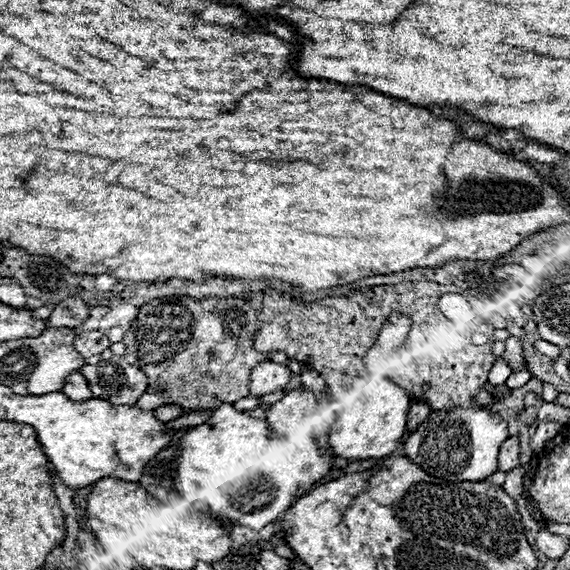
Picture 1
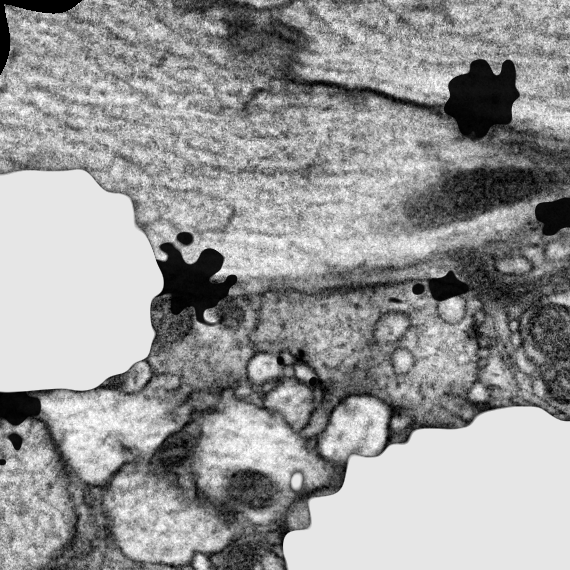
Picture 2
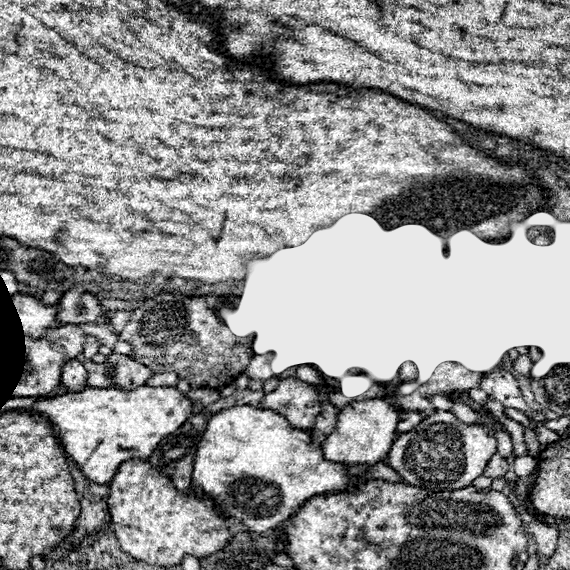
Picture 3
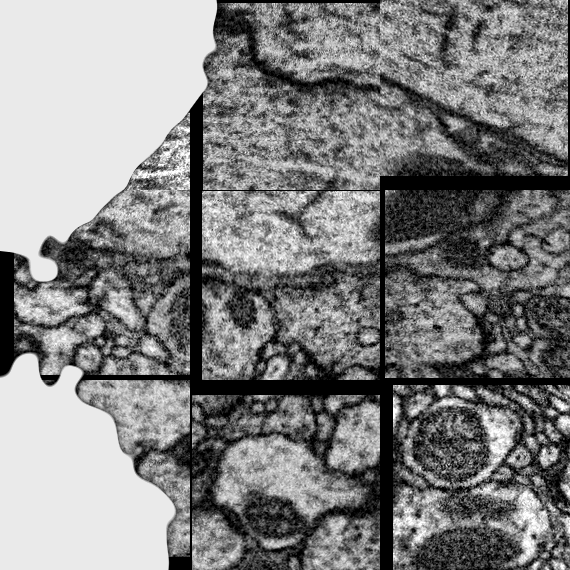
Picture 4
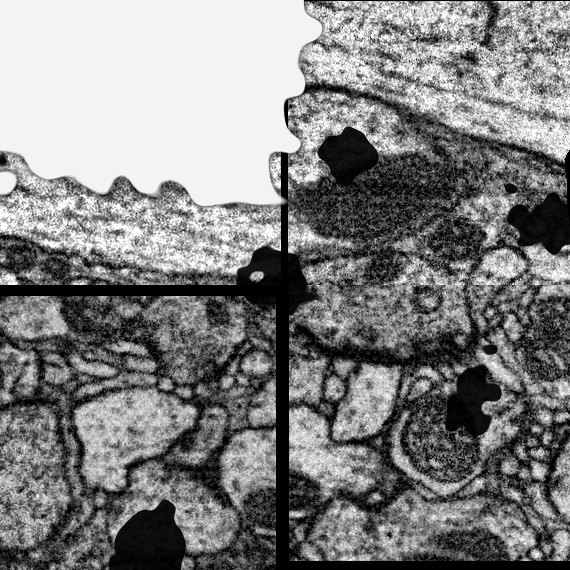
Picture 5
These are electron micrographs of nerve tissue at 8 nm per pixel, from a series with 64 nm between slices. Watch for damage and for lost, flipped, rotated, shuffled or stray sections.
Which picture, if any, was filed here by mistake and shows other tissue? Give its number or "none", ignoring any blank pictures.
none

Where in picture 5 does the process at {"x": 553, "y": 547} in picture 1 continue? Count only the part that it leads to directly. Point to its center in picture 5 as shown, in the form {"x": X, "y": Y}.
{"x": 562, "y": 541}

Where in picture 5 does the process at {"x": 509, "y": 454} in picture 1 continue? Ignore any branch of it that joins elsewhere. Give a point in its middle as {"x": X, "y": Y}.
{"x": 509, "y": 467}

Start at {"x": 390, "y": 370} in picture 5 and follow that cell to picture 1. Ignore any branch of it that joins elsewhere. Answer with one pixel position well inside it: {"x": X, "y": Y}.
{"x": 373, "y": 426}

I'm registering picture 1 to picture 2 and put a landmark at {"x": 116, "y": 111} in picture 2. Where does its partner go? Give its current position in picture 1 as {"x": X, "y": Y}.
{"x": 108, "y": 116}

